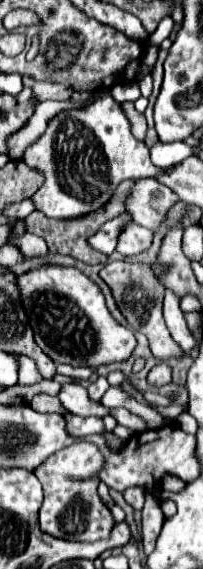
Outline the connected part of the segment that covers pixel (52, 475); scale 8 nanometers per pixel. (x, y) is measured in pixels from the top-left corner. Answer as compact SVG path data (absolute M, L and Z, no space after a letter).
M75 442L69 448L55 452L41 466L35 468L35 476L43 484L45 494L45 500L39 510L39 524L43 532L73 542L95 542L109 536L115 520L111 510L97 494L99 478L93 478L101 464L103 456L93 444Z

